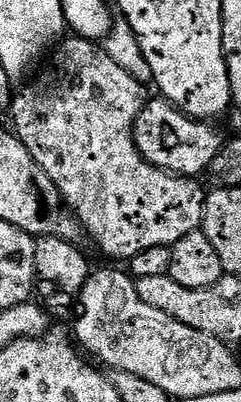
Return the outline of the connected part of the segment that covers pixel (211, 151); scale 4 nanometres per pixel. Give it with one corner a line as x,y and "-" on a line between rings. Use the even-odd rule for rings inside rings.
164,99
146,100
137,116
137,124
133,127
133,138
137,140
137,150
145,160
168,173
182,177
196,178
197,173
204,174
221,149
223,137
220,137
211,124
201,119
194,119

